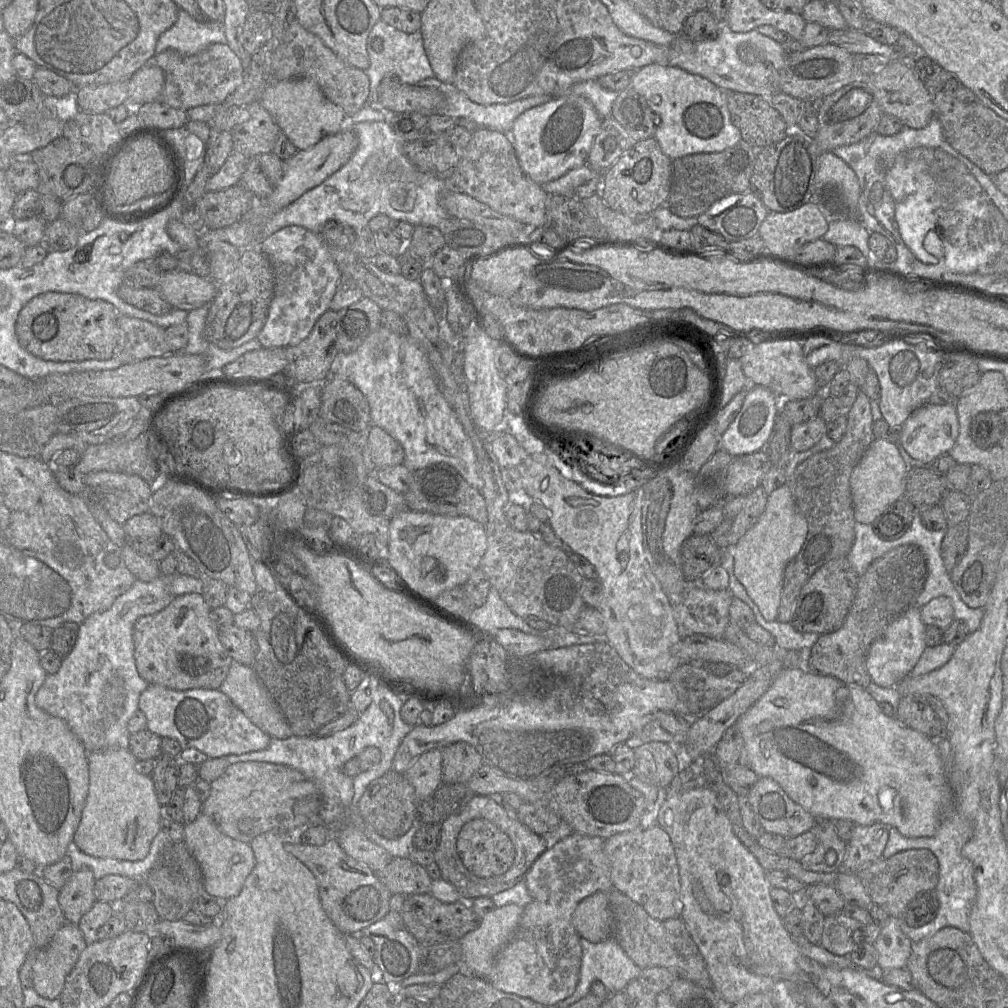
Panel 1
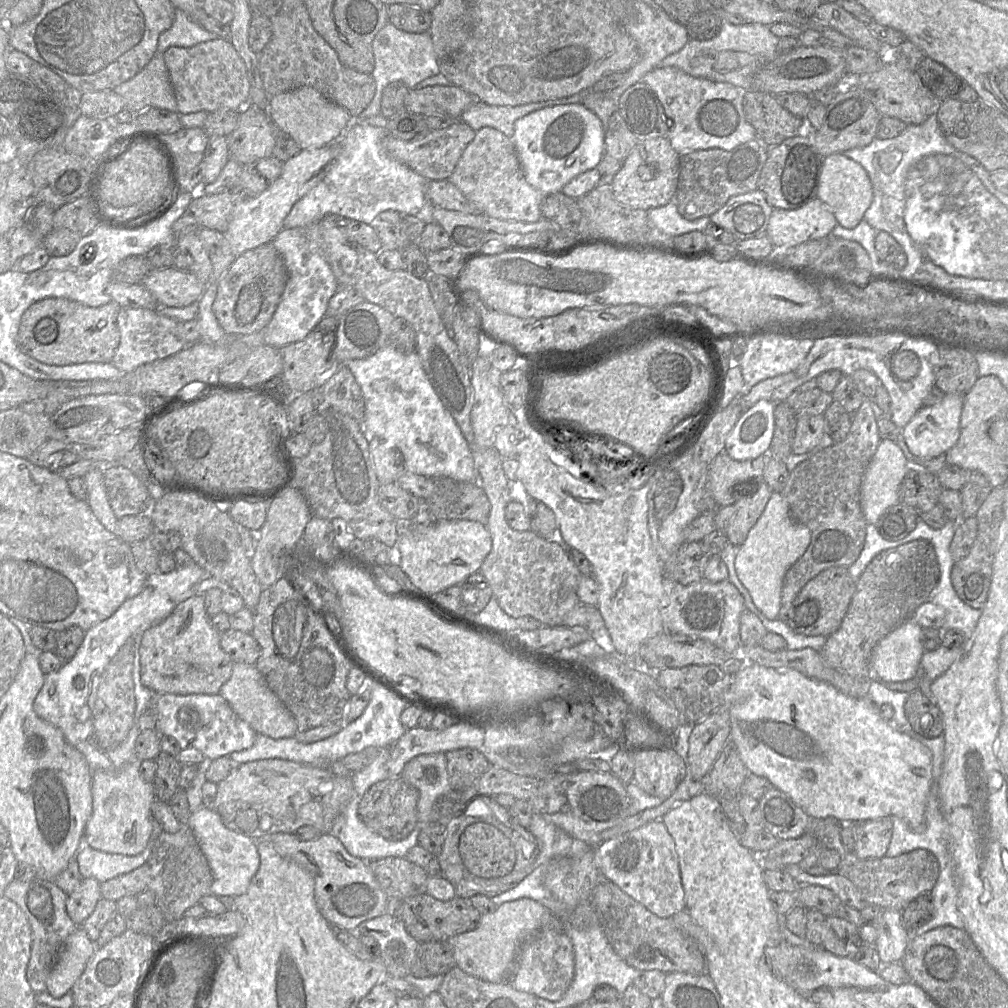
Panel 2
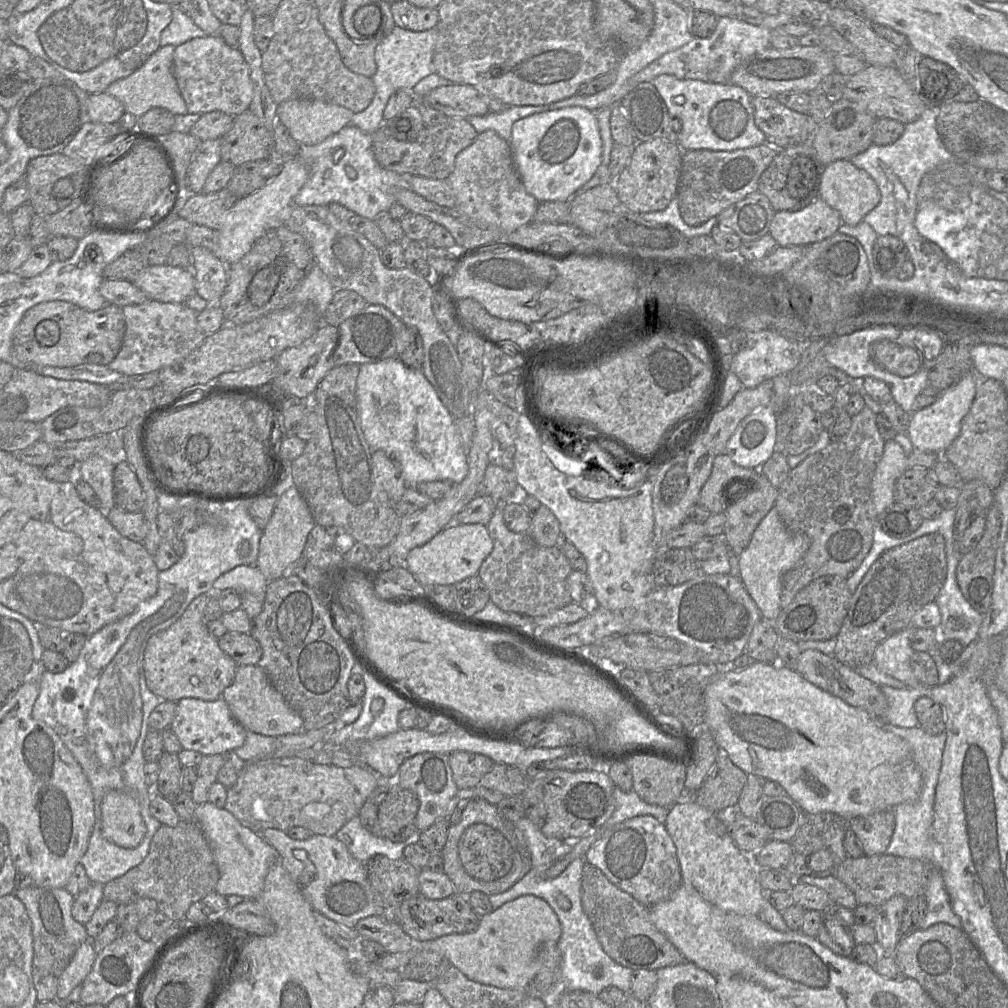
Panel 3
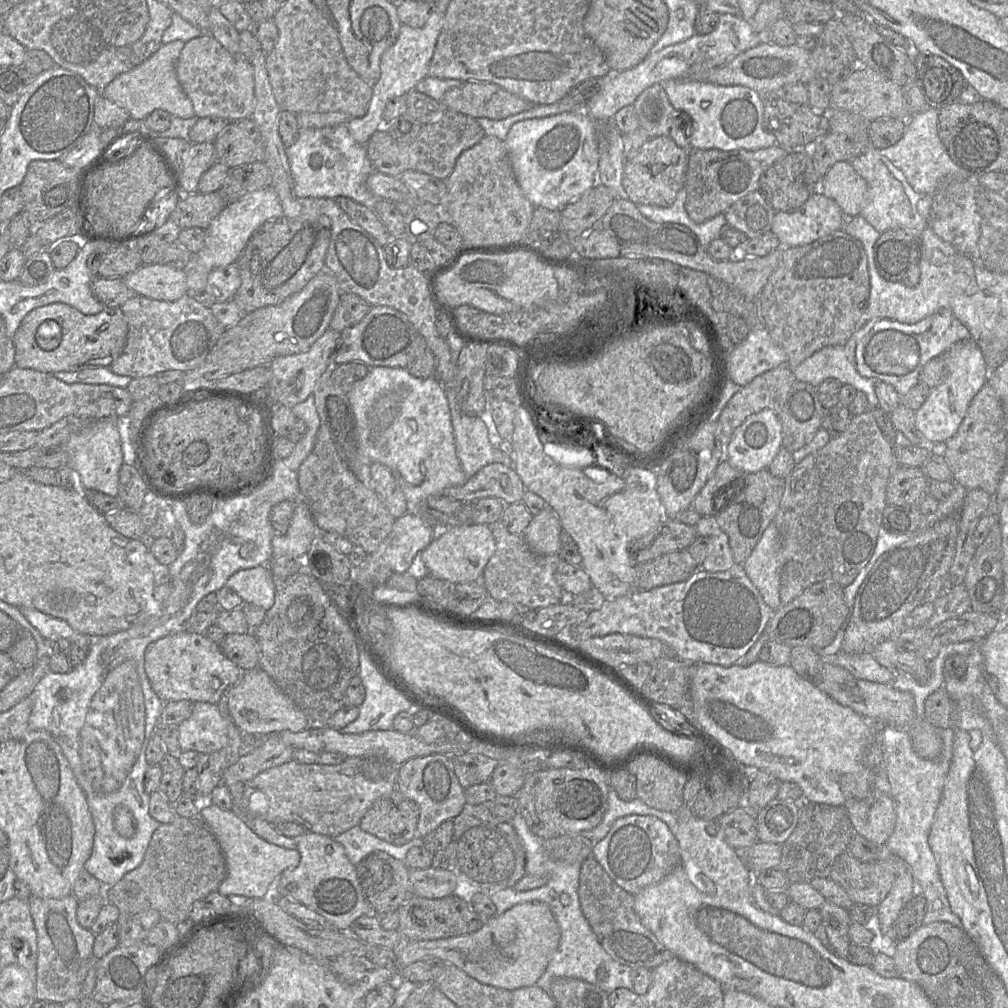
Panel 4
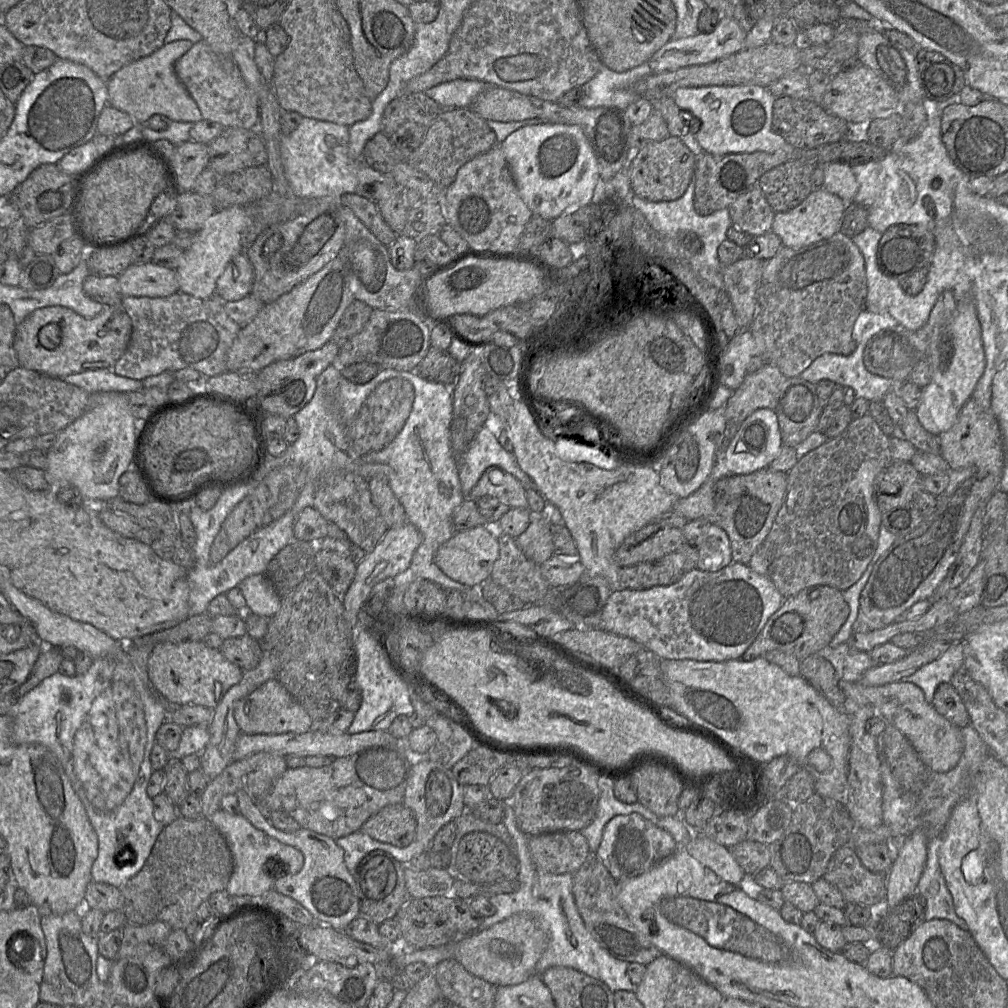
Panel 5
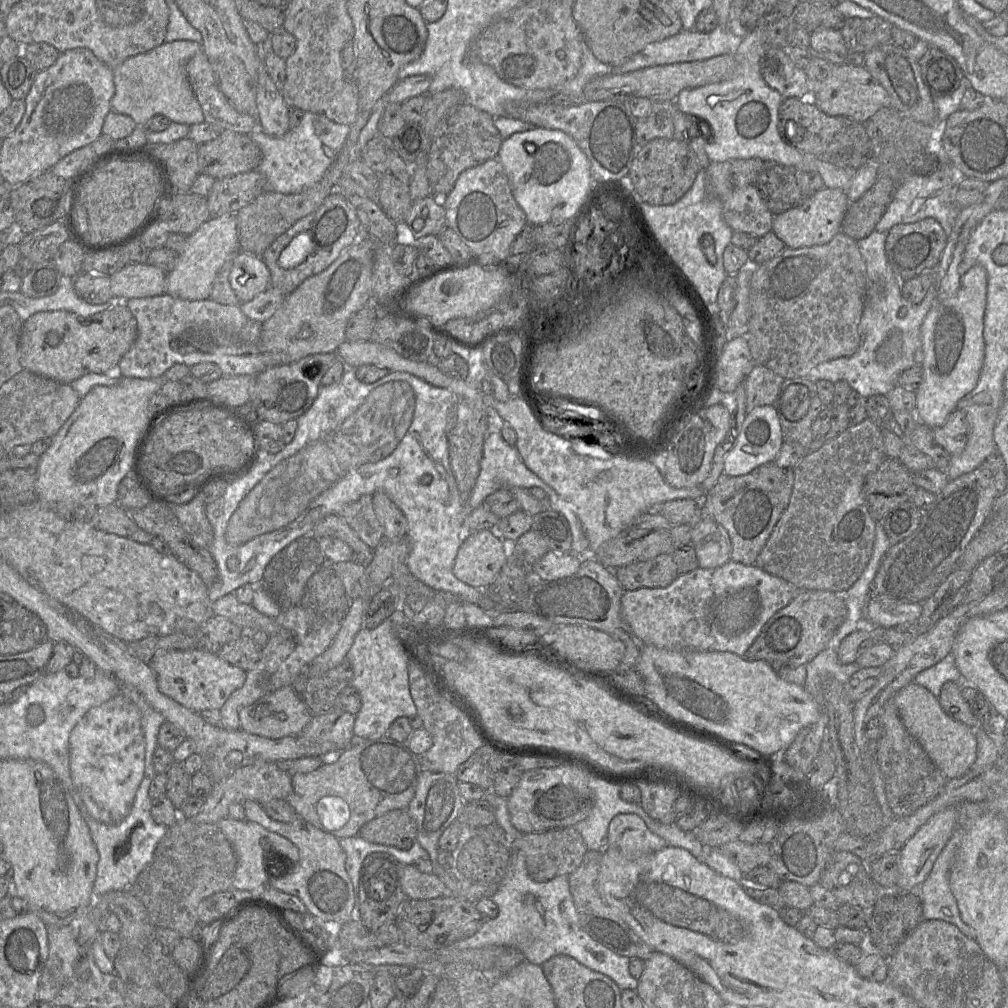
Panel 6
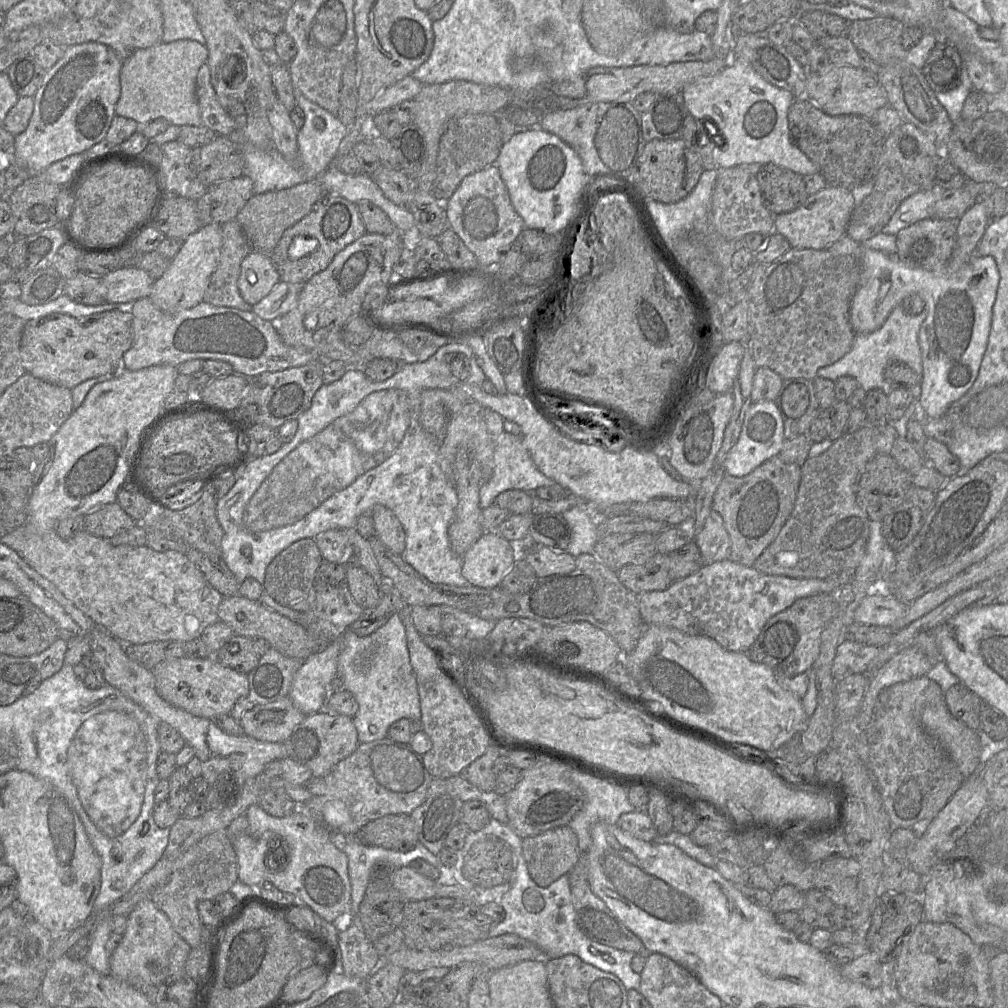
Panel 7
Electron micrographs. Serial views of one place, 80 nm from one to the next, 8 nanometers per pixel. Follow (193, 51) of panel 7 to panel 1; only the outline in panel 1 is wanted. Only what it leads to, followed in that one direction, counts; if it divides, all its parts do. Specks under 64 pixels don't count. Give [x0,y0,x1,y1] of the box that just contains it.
[128,57,165,106]

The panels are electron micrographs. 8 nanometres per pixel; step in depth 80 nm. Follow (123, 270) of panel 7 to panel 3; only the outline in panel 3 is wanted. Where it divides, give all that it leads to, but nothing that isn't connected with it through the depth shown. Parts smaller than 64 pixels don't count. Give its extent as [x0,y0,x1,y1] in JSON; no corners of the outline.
[132,264,196,303]

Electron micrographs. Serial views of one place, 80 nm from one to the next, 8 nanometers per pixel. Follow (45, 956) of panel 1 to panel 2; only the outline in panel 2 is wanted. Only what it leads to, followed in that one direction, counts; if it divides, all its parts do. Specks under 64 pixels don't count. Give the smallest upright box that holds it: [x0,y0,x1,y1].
[47,927,96,998]

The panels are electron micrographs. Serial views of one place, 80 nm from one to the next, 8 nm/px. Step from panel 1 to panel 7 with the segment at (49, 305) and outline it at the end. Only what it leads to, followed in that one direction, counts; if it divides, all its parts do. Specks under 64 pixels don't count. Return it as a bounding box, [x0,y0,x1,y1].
[20,306,133,390]

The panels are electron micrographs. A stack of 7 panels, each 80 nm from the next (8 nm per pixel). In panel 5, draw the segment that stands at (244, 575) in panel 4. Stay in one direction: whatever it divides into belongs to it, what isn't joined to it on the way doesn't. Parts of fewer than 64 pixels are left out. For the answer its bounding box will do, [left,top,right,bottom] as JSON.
[238,574,281,619]

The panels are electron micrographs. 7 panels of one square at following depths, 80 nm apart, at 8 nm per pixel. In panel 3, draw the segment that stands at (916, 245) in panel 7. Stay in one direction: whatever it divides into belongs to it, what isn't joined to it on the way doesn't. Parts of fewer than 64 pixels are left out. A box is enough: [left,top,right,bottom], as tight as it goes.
[873,235,908,278]

